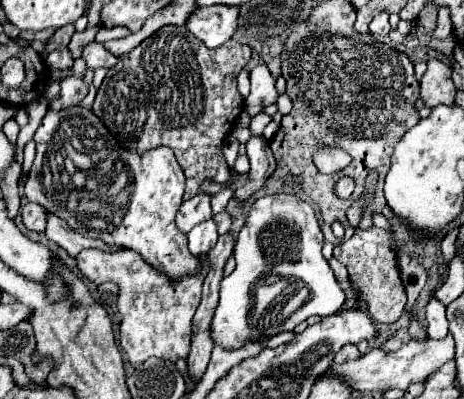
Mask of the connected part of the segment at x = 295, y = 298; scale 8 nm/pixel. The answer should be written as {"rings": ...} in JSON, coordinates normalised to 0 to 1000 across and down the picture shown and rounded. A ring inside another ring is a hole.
{"rings":[[[560,494],[547,504],[534,549],[513,584],[509,614],[504,614],[504,644],[509,644],[509,674],[500,689],[478,699],[474,714],[474,759],[457,799],[457,850],[461,860],[478,860],[478,870],[517,870],[530,850],[578,850],[582,840],[599,840],[608,830],[629,830],[642,810],[659,805],[672,789],[685,794],[711,794],[720,789],[737,759],[741,759],[741,729],[728,714],[707,654],[694,639],[694,574],[685,564],[681,534],[616,534],[603,519],[621,514],[608,509],[599,494]],[[599,704],[612,704],[612,724],[599,729],[591,754],[578,769],[560,769],[547,749],[552,724],[569,714],[591,714]]]}

